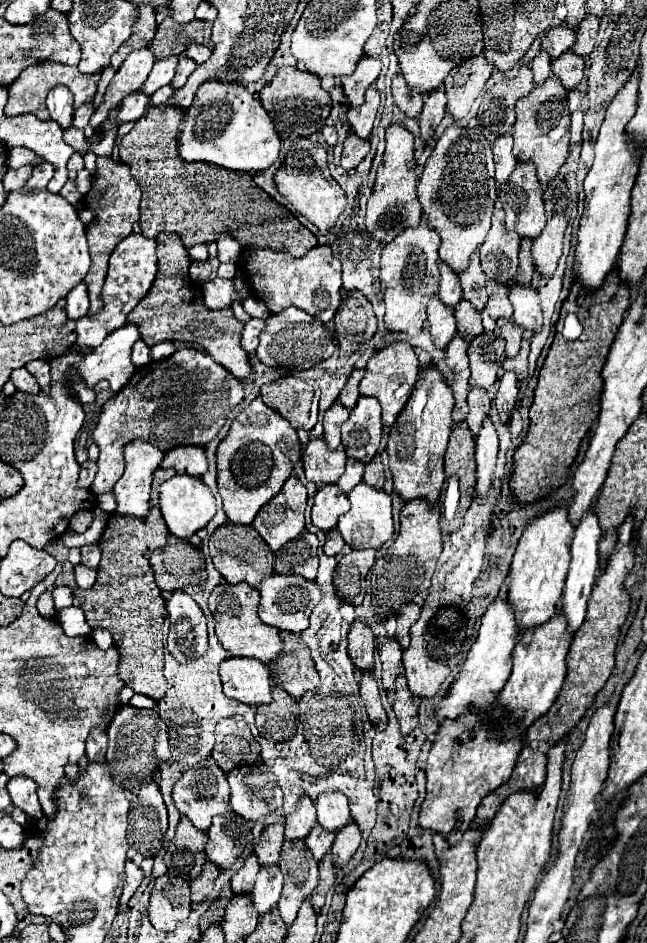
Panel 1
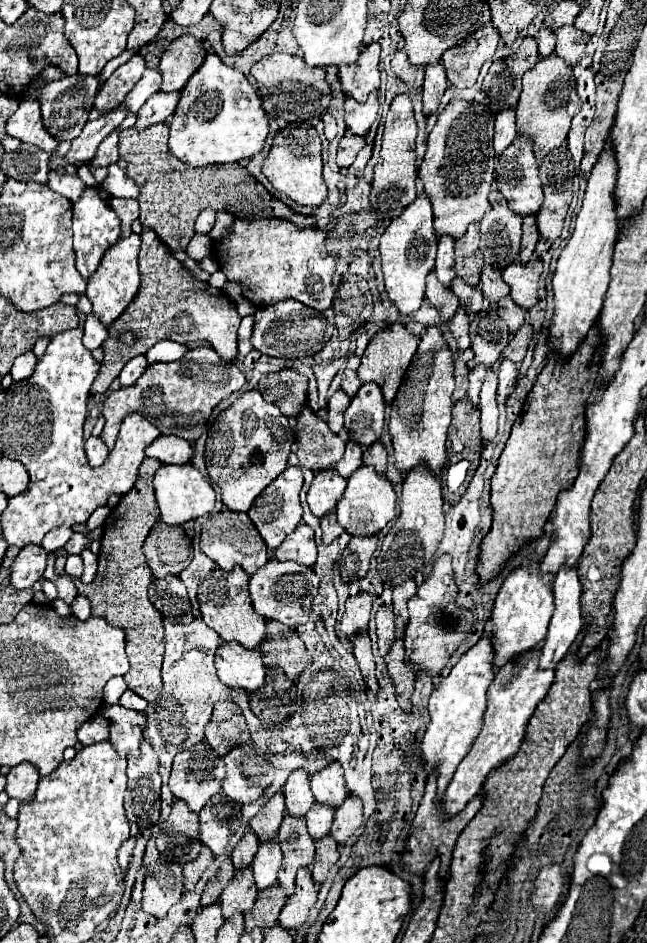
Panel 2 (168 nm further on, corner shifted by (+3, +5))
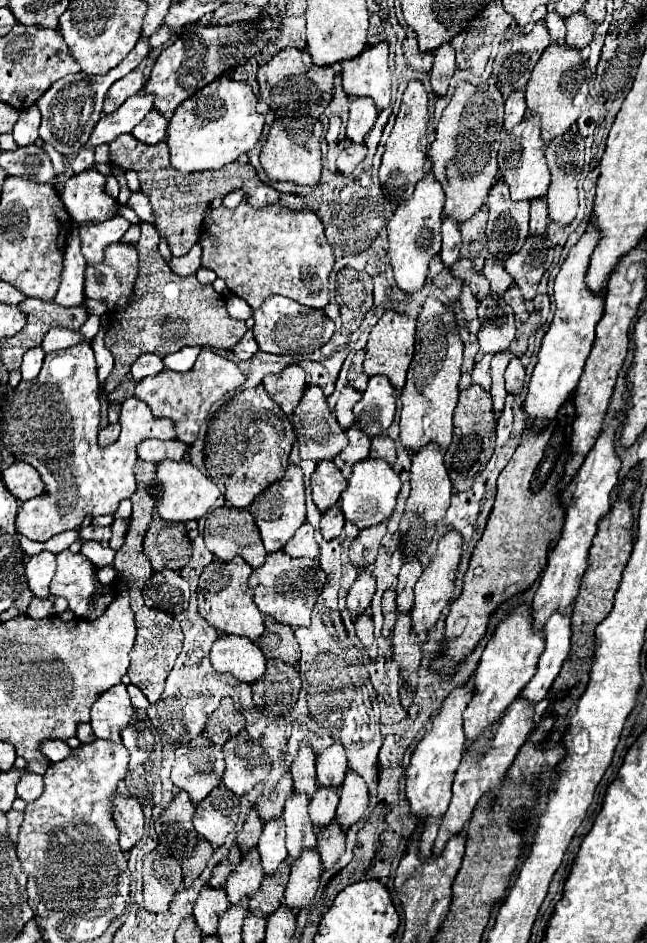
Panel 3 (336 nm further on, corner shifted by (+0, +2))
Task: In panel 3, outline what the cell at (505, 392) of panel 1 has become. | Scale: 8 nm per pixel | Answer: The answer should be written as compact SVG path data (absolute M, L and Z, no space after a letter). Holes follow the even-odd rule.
M513 357L505 371L505 389L511 395L519 395L523 391L523 379L525 379L525 367L521 365L519 357Z

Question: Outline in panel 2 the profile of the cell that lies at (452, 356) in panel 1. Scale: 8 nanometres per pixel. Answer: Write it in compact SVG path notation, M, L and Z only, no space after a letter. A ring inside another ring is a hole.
M458 308L458 312L452 316L450 320L450 330L458 342L458 348L460 350L466 350L470 348L470 334L468 334L468 316L466 316L466 310L464 308Z

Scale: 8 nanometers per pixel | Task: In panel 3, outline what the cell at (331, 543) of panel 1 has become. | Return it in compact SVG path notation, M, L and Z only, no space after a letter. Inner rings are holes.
M333 505L329 511L323 513L323 519L321 519L321 533L325 539L335 539L341 535L343 531L343 525L345 525L345 517L339 509L339 505Z

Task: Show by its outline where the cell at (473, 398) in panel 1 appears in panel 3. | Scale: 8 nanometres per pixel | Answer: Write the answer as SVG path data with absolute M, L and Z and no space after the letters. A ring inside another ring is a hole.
M485 355L479 363L475 363L475 369L473 369L473 373L471 373L473 383L475 383L475 385L481 385L485 391L489 391L489 387L491 387L489 363L491 363L491 355Z

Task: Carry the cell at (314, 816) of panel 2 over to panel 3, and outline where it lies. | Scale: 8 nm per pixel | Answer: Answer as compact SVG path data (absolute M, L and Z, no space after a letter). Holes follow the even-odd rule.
M323 787L317 789L309 803L309 817L315 827L325 827L333 821L333 811L339 803L339 791L325 791Z

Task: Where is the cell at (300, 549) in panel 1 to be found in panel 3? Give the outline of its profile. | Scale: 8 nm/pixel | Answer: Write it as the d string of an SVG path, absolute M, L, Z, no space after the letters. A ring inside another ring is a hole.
M303 523L297 533L291 537L291 541L283 549L289 557L309 557L317 559L319 557L319 547L313 539L313 527L309 523Z

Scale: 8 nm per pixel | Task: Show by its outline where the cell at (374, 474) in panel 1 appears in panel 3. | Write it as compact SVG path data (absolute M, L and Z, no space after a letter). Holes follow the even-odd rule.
M387 435L373 437L369 457L371 457L371 459L385 459L389 465L393 465L393 463L397 461L397 455L395 455L395 443L393 443Z

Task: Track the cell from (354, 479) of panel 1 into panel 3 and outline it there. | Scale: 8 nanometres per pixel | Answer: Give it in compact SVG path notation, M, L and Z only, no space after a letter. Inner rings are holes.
M349 427L347 429L347 439L349 439L349 445L345 447L345 451L341 451L341 459L349 465L355 465L359 461L365 461L369 457L369 445L371 445L371 439L357 427Z

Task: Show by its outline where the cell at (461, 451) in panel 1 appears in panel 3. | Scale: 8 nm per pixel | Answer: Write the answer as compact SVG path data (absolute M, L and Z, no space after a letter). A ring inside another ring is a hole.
M473 385L459 393L455 427L461 429L461 433L495 433L495 417L491 413L491 399L487 391Z

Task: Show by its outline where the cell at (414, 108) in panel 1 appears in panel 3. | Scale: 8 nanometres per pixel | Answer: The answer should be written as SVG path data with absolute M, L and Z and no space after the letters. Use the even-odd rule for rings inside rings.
M413 33L407 35L407 39L403 41L403 57L409 69L413 71L431 71L433 65L433 53L423 53L417 47L417 39Z

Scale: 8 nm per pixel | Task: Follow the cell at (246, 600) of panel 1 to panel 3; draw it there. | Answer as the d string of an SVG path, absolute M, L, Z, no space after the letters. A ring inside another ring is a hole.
M241 557L233 559L231 563L223 563L217 559L211 561L199 577L197 599L199 599L199 613L213 629L225 635L241 635L251 641L257 641L265 631L265 623L263 623L263 613L251 601L253 591L249 591L247 585L251 571L253 569L249 567L249 563L245 563Z

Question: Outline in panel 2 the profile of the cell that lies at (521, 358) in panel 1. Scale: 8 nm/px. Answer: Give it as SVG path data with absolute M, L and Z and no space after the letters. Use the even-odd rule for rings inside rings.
M524 322L522 328L510 340L508 348L502 352L502 358L508 358L512 362L522 362L522 358L524 358L524 354L528 350L530 338L532 338L532 324L530 322Z

